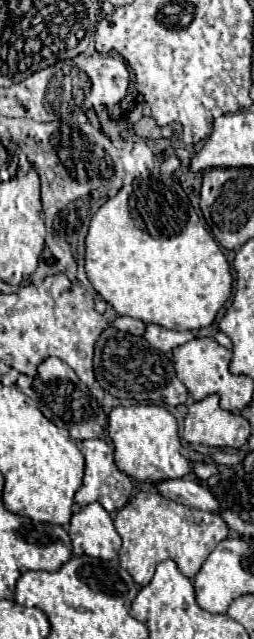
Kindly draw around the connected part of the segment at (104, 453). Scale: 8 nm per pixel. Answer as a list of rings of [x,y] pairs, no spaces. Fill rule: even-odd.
[[[96,438],[82,442],[82,454],[86,458],[84,484],[76,492],[76,502],[86,506],[90,502],[100,502],[108,512],[120,510],[132,492],[132,482],[114,464],[112,448]]]

